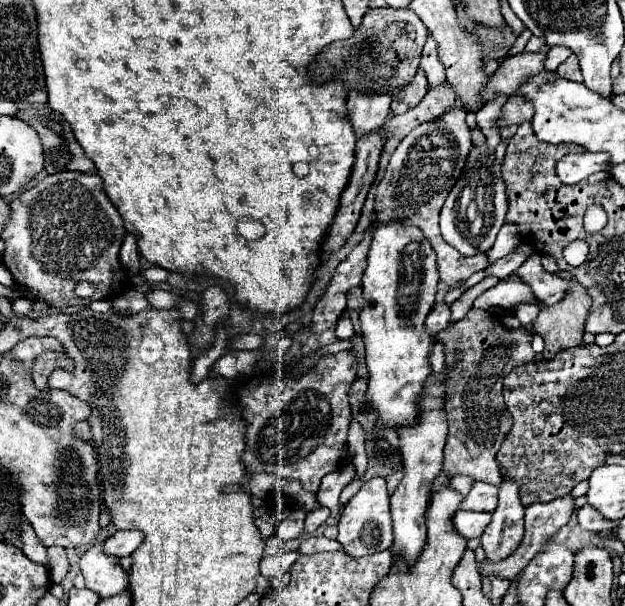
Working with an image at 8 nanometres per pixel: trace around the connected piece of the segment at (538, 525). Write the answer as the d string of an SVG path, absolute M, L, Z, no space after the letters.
M568 494L568 496L562 496L562 498L556 498L556 500L552 500L552 502L538 502L538 504L530 504L528 508L526 508L526 532L524 532L524 540L522 540L522 546L518 546L518 550L510 556L510 558L506 558L506 562L498 562L498 564L492 564L492 562L484 562L484 566L482 566L482 574L486 576L486 574L496 574L496 576L502 576L502 578L506 578L506 580L514 580L526 566L528 566L528 562L540 552L540 548L542 548L542 544L546 544L564 524L568 524L570 522L570 516L572 516L572 512L574 512L574 496L572 494Z

